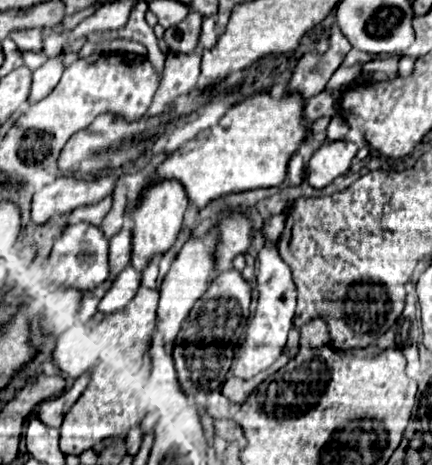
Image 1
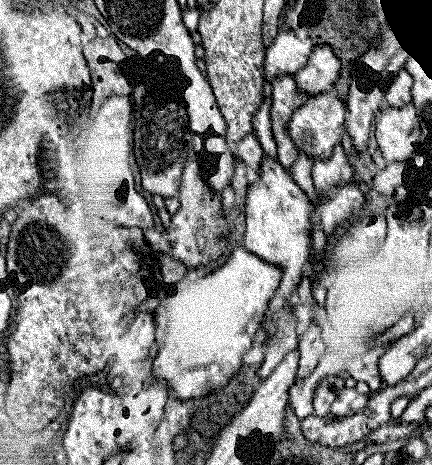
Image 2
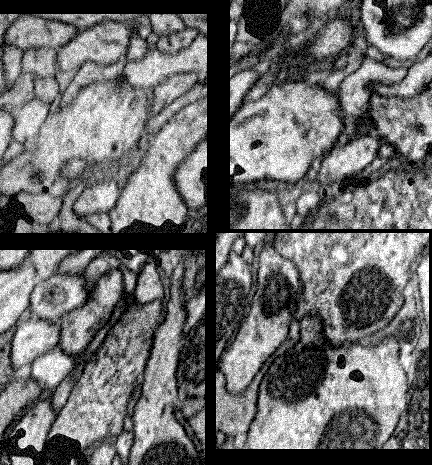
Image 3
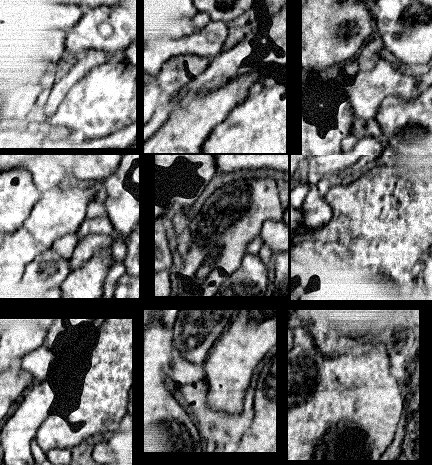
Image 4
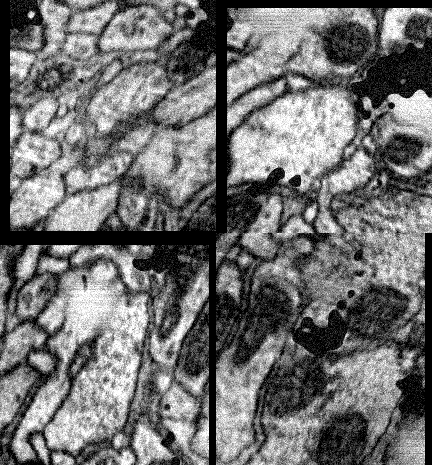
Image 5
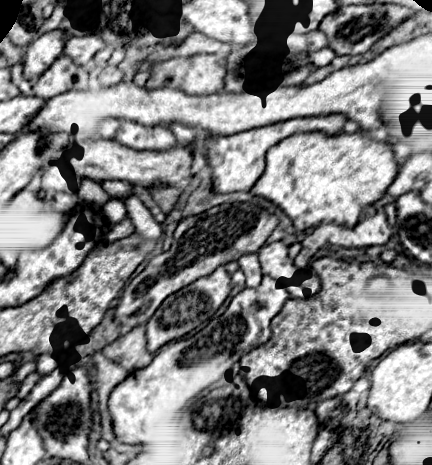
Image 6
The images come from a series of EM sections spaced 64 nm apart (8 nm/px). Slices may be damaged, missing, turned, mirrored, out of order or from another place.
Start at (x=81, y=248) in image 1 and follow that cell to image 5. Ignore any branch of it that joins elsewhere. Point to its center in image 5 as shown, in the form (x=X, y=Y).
(x=36, y=295)

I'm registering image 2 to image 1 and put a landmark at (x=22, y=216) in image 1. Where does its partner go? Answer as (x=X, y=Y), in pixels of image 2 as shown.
(x=382, y=148)

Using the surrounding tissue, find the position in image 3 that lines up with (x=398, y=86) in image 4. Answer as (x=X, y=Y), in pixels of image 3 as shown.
(x=392, y=82)

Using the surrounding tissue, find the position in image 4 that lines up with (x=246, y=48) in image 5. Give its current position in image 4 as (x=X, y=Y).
(x=225, y=48)

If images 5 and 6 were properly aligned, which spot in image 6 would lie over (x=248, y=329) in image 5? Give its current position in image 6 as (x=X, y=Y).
(x=211, y=337)

